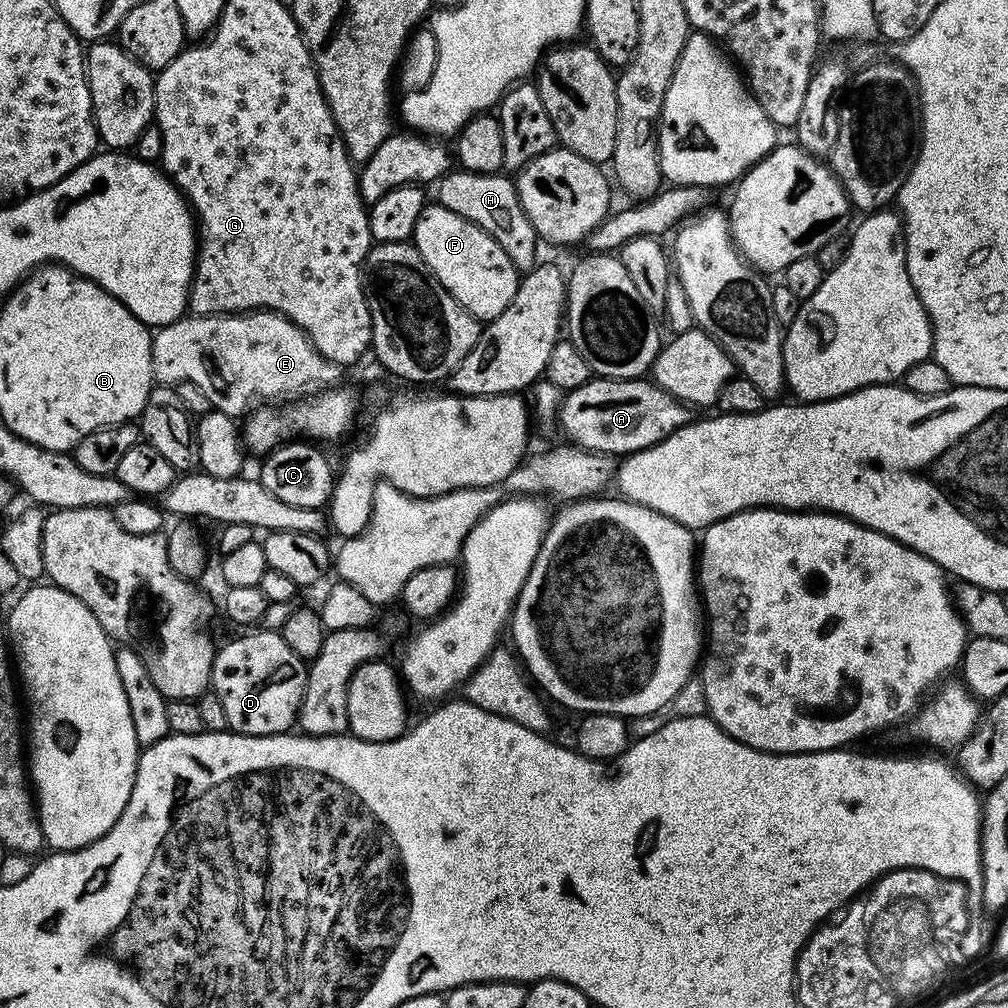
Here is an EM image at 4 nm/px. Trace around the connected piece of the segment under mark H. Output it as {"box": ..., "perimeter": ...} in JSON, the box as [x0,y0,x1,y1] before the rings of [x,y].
{"box":[438,170,538,274],"perimeter":[[[452,170],[439,181],[438,187],[438,203],[446,210],[454,210],[454,214],[474,222],[483,232],[490,234],[490,238],[494,238],[494,242],[498,242],[498,246],[506,250],[517,272],[523,274],[536,267],[538,237],[530,218],[526,218],[526,210],[522,210],[516,185],[511,179],[507,180],[504,174],[491,176]]]}

